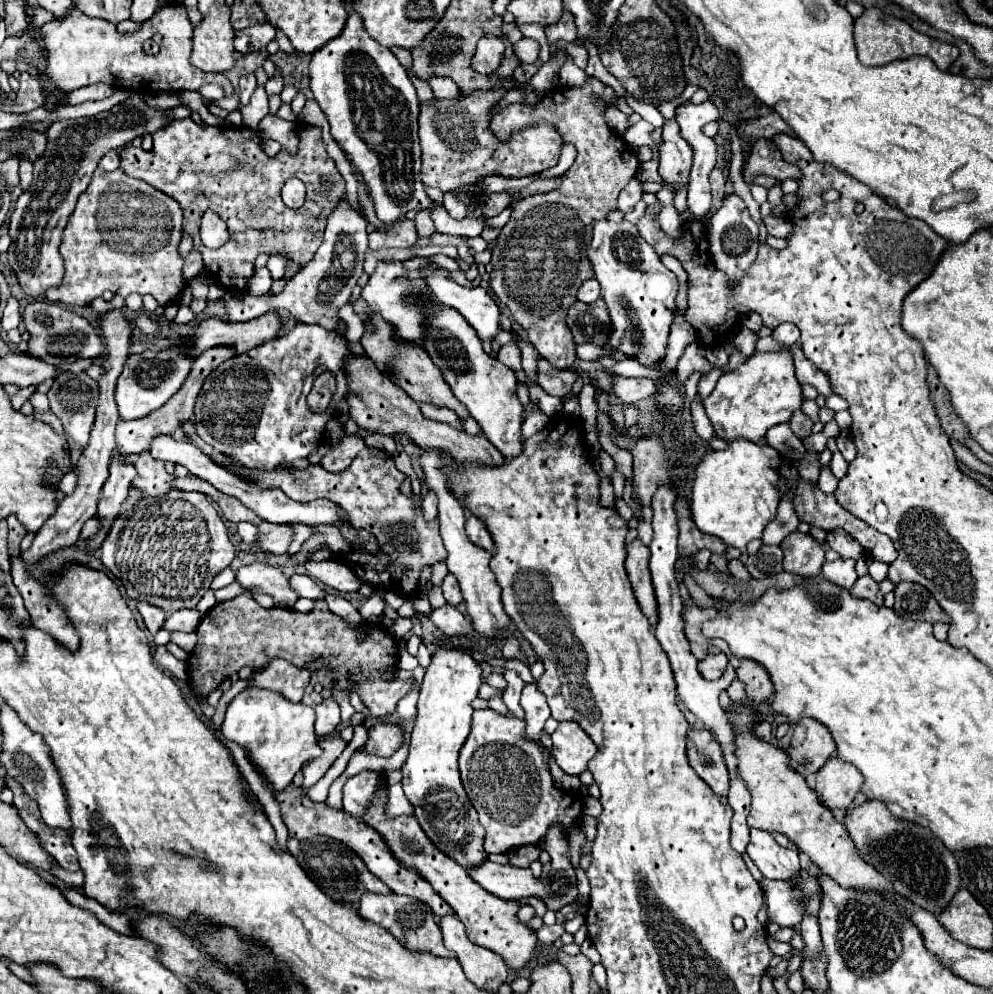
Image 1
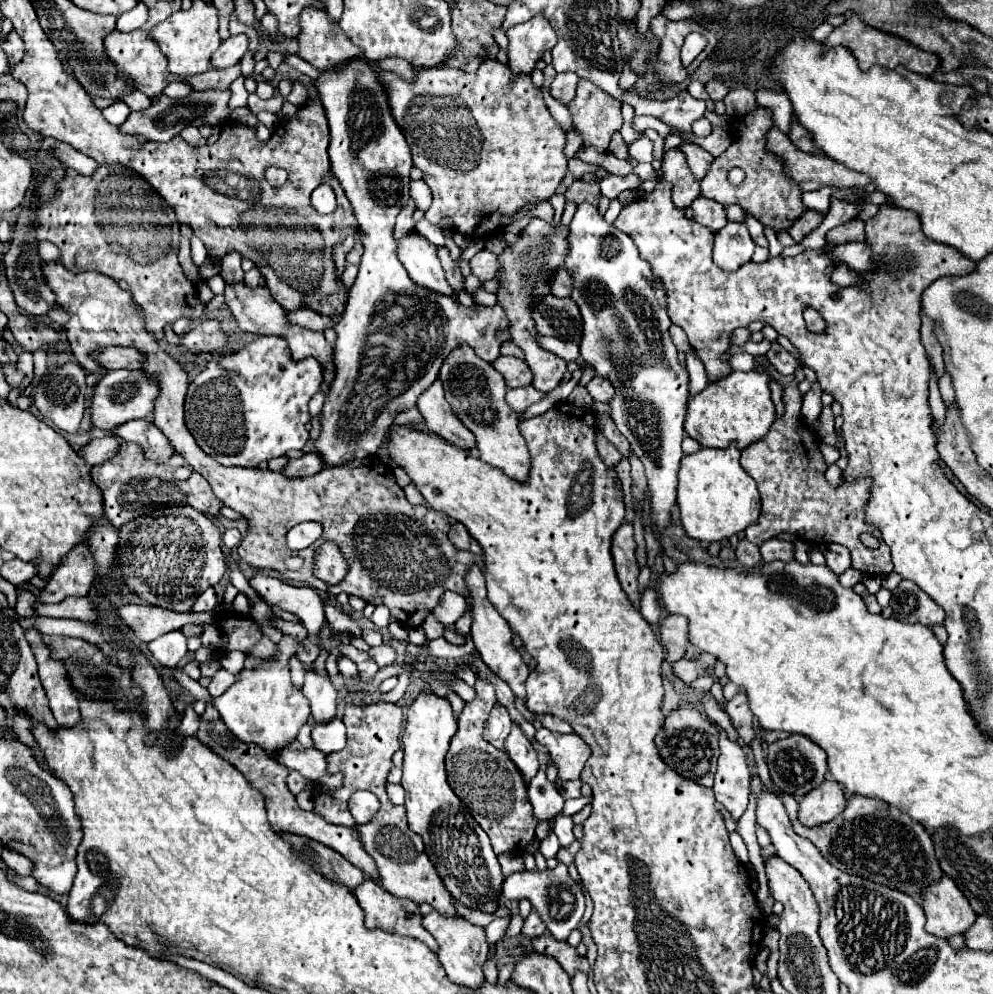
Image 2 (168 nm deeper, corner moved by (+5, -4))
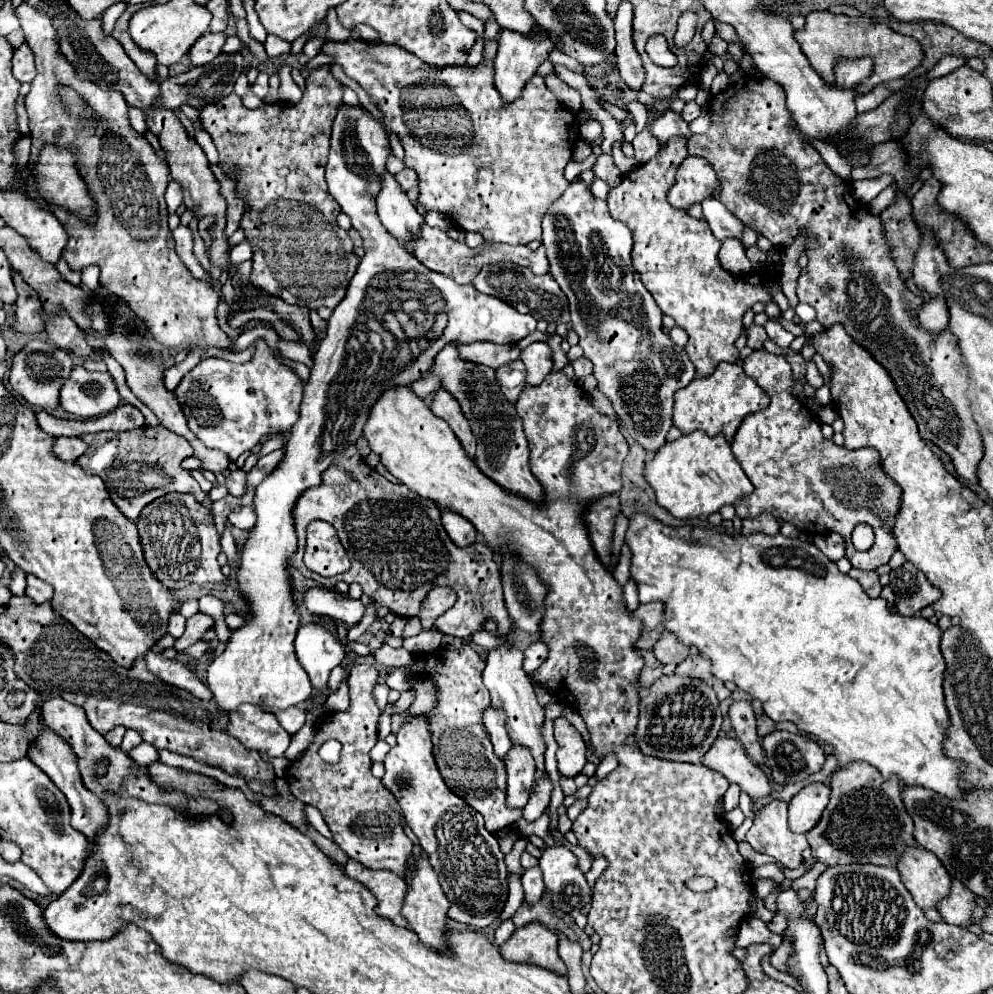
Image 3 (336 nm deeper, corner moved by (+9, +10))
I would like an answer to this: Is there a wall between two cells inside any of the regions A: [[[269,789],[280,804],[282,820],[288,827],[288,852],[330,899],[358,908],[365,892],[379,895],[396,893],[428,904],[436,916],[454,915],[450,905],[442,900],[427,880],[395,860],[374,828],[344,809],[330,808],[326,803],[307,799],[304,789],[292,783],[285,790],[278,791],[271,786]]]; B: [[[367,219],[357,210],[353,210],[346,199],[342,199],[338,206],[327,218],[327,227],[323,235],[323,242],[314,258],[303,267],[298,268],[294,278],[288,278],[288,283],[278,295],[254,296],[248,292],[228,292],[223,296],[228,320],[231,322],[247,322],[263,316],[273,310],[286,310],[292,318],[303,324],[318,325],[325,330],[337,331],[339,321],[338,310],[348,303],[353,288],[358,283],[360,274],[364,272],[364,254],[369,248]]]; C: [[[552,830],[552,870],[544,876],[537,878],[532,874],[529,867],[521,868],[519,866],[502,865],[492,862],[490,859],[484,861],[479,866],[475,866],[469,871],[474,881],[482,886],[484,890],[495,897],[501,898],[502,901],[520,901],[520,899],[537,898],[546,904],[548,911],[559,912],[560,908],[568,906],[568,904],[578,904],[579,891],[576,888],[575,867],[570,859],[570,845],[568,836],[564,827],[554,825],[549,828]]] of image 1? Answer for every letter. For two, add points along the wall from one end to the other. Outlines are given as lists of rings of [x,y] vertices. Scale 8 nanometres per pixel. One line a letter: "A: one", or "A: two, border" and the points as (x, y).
A: two, border (290, 837), (303, 839), (313, 834), (321, 834), (341, 841), (391, 892)
B: one
C: one

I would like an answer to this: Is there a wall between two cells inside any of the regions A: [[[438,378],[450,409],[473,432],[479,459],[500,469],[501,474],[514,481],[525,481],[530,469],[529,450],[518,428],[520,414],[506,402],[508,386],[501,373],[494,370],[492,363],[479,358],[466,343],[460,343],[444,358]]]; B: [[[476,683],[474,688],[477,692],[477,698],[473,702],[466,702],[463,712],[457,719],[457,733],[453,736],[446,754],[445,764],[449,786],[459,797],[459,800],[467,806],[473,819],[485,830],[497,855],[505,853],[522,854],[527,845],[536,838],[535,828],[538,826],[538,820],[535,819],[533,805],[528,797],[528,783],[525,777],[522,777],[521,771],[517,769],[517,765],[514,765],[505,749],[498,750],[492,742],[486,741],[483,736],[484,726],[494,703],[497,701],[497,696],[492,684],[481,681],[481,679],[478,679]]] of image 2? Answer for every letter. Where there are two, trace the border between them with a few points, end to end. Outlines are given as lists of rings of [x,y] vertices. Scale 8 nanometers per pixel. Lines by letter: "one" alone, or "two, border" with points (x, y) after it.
A: one
B: one

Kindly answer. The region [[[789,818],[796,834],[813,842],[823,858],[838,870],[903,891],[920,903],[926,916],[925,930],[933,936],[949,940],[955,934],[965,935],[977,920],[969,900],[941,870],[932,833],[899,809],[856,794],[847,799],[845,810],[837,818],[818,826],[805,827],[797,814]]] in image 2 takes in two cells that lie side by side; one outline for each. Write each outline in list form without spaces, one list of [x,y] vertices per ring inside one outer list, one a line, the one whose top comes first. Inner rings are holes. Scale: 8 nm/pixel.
[[[852,795],[837,818],[813,827],[802,825],[797,814],[789,818],[796,834],[813,842],[823,858],[838,870],[903,891],[917,903],[922,903],[925,889],[944,876],[936,858],[932,833],[908,814],[881,800]]]
[[[944,875],[922,894],[925,930],[937,938],[949,940],[955,934],[965,935],[977,920],[977,913],[955,881]]]

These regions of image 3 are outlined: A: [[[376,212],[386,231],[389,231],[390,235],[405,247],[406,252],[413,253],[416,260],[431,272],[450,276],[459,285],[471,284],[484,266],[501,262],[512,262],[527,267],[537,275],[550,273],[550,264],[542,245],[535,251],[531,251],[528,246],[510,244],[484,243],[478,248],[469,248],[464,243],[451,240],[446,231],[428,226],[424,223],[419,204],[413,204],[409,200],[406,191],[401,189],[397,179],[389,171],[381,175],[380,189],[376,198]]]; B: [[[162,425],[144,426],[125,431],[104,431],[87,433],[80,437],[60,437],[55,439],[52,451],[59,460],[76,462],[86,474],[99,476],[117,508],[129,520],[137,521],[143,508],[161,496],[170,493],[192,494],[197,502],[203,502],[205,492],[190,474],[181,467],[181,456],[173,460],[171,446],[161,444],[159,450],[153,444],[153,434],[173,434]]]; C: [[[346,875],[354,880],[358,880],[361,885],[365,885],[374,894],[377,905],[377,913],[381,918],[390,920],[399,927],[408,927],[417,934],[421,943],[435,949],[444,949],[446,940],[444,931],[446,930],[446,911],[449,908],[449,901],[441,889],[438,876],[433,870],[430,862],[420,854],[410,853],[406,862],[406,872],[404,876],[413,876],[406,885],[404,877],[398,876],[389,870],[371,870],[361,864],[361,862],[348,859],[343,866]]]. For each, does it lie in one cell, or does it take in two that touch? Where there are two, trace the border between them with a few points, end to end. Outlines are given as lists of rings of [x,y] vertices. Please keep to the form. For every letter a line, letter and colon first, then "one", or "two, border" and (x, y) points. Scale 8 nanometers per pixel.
A: two, border (423, 223), (419, 226), (419, 236), (415, 240), (412, 252)
B: two, border (81, 437), (85, 443), (85, 449), (76, 458), (76, 461)
C: two, border (407, 885), (400, 908), (400, 915), (407, 925)

